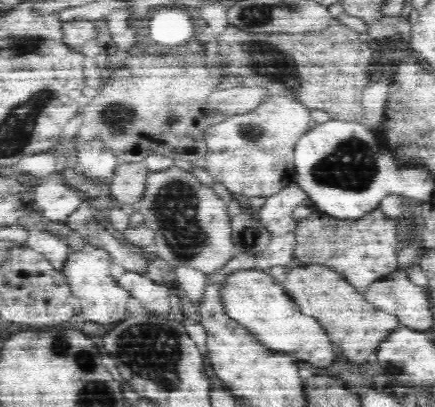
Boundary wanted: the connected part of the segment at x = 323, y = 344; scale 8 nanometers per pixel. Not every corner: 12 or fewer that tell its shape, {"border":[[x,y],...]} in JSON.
{"border":[[237,268],[224,314],[261,345],[317,367],[333,361],[319,323],[266,270]]}

